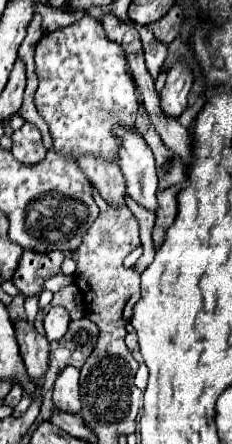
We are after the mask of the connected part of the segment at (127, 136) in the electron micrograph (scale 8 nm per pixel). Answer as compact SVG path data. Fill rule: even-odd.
M113 128L121 140L119 166L125 176L127 194L147 210L157 210L157 172L149 144L135 128Z

